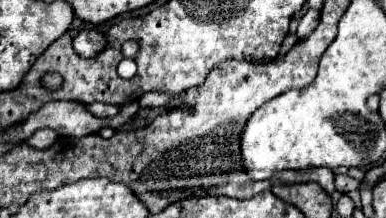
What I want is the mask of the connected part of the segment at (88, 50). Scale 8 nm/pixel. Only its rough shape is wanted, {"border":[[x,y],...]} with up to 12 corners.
{"border":[[95,29],[73,37],[79,57],[95,57],[105,47],[105,37]]}

